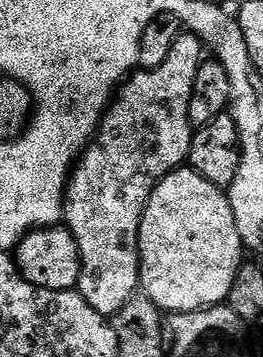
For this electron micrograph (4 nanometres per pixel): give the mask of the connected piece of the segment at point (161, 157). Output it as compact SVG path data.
M195 35L187 36L180 37L177 41L175 38L169 44L166 59L157 69L137 72L119 86L104 116L100 118L96 136L80 154L64 190L62 221L63 224L68 224L66 233L74 246L78 261L80 257L80 269L78 265L74 285L80 288L80 297L88 304L85 306L98 317L115 318L133 300L132 292L137 292L138 289L138 238L144 209L148 206L157 183L169 173L177 172L185 164L188 155L188 104L194 91L194 79L202 64L202 42Z

